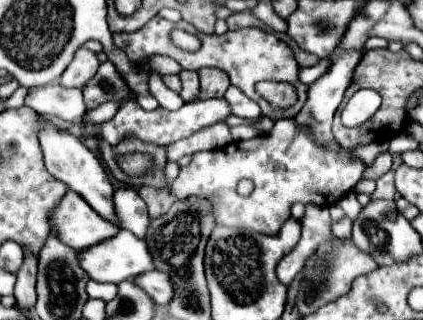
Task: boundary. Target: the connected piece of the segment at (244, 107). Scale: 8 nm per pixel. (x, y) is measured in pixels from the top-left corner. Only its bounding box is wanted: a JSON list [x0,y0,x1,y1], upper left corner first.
[225,85,261,119]

